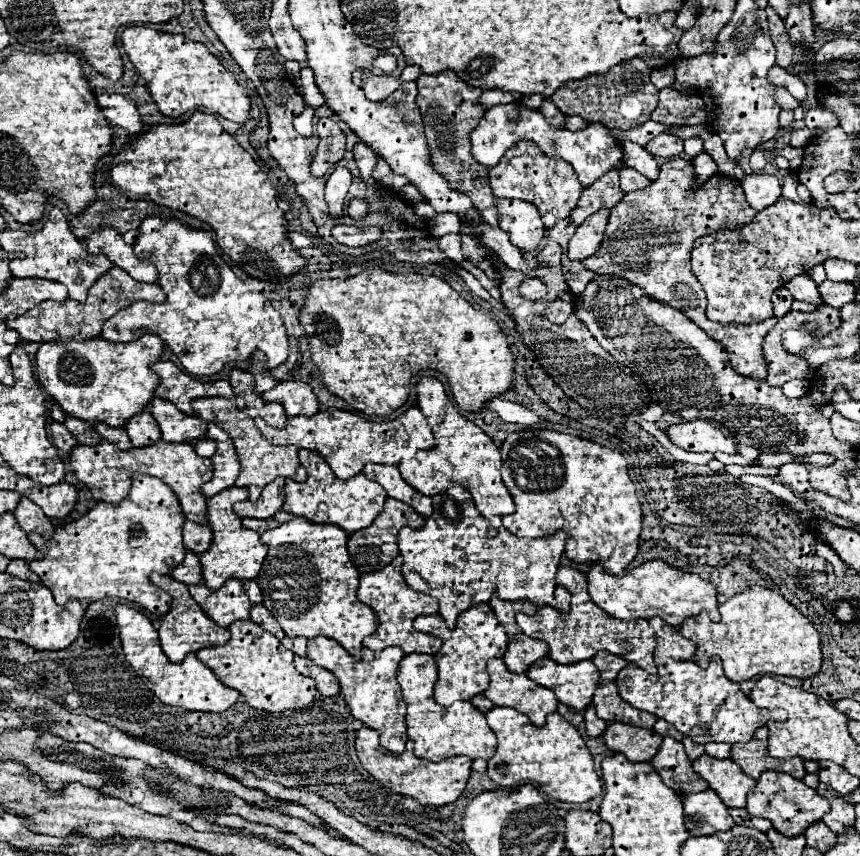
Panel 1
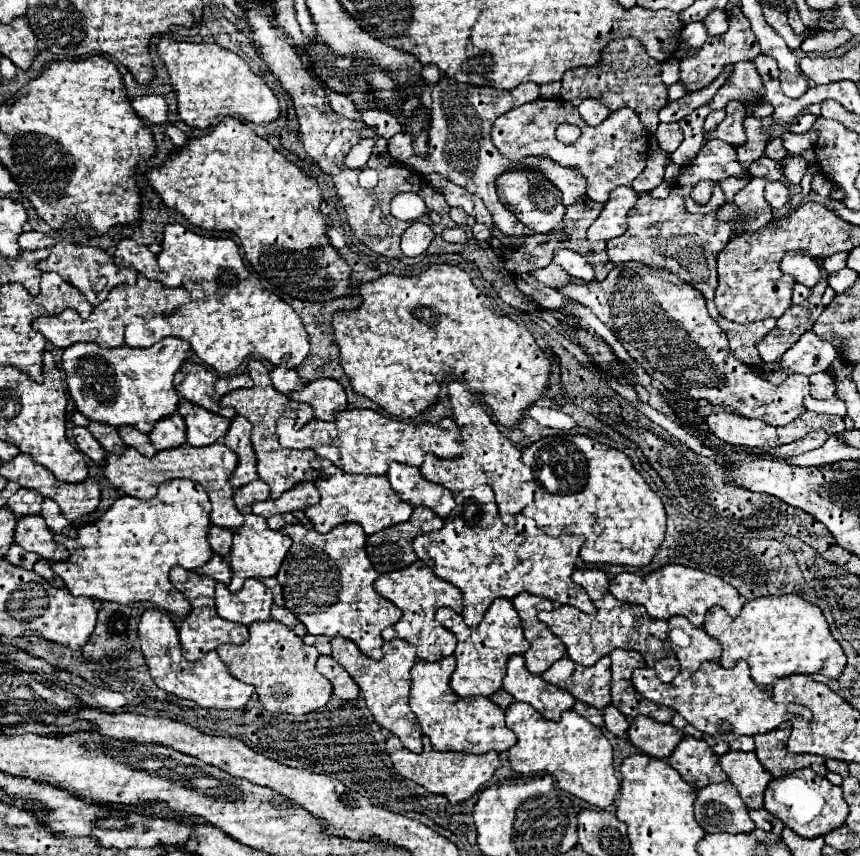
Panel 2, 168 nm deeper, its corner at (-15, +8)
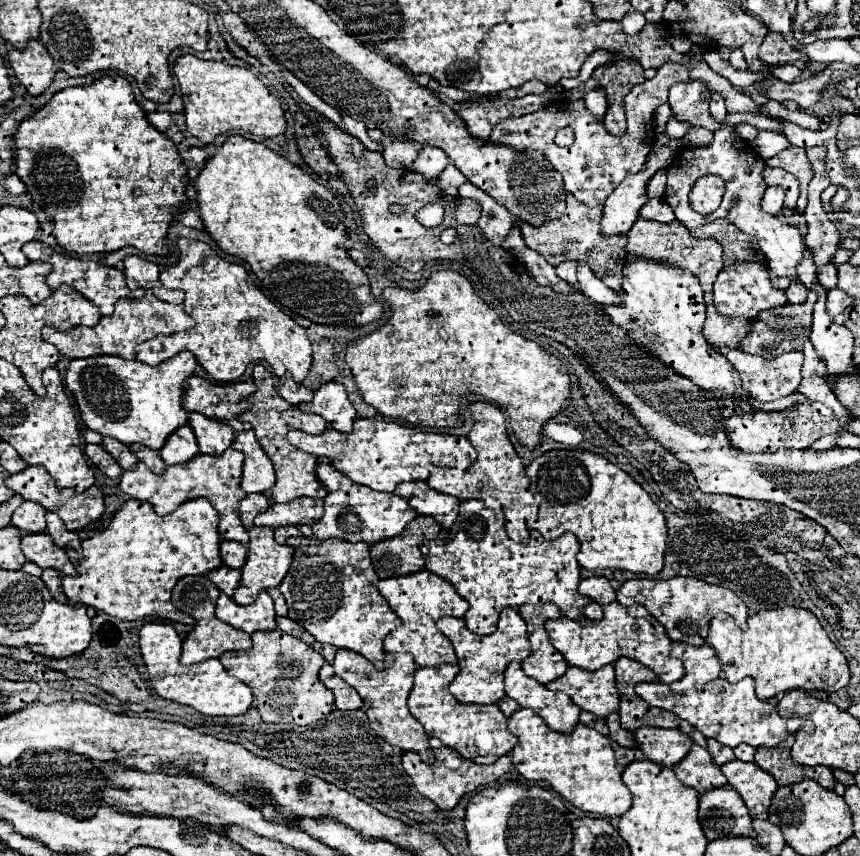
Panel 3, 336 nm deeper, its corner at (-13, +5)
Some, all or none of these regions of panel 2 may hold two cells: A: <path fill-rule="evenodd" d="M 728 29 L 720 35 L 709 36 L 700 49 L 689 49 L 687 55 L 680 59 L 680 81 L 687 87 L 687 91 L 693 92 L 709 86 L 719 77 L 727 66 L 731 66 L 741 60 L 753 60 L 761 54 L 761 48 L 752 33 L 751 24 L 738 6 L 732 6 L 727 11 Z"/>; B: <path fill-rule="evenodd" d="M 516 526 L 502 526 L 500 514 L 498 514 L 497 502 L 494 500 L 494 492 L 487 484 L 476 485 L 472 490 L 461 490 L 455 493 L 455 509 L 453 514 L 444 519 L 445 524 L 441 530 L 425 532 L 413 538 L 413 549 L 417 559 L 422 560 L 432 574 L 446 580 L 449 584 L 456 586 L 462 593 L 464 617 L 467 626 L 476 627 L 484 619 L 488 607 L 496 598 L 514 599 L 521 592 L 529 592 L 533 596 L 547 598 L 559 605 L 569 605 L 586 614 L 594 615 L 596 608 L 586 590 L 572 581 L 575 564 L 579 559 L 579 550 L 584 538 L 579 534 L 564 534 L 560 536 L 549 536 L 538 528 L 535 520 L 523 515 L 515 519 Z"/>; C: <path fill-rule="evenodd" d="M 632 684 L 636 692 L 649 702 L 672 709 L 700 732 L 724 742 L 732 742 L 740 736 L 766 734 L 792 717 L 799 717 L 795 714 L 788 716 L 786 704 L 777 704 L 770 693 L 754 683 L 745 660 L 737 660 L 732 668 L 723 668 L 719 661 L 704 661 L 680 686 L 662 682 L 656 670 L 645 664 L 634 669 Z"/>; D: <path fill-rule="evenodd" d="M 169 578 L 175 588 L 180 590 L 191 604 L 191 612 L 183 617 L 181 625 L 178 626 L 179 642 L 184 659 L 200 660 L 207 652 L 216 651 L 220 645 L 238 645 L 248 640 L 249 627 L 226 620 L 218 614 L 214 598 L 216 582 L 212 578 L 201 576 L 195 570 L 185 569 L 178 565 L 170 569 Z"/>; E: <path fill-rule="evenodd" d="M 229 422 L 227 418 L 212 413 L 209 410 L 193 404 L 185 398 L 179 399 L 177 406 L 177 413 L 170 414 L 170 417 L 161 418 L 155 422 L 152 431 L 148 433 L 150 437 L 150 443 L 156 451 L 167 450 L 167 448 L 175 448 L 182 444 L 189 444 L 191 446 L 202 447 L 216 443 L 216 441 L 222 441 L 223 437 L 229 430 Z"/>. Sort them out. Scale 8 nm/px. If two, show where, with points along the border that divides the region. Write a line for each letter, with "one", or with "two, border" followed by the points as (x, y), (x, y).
A: one
B: one
C: one
D: one
E: two, border (176, 413), (183, 419), (186, 442)

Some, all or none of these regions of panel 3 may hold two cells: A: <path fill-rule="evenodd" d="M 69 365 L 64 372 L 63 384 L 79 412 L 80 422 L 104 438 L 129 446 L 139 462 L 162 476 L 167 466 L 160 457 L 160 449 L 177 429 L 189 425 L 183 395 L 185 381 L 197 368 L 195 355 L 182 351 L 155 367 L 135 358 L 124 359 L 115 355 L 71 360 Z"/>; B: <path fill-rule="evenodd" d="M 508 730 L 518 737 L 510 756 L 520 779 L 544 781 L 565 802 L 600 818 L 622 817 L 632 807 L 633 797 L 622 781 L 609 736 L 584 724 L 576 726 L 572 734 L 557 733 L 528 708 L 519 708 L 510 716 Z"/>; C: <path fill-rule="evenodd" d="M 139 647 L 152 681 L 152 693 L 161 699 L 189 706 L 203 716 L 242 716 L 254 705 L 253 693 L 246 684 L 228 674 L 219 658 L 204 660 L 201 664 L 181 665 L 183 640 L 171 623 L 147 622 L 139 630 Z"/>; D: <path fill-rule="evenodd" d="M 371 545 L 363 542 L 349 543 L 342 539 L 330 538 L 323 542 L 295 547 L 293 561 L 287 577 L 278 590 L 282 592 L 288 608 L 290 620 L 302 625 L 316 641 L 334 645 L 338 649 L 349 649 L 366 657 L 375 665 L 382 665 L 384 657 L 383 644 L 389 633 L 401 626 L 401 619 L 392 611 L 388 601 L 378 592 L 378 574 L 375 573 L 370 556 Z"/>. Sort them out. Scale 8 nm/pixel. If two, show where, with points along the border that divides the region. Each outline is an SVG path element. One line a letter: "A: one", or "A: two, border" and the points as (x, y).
A: two, border (129, 446), (133, 443), (139, 443), (158, 452)
B: one
C: one
D: one

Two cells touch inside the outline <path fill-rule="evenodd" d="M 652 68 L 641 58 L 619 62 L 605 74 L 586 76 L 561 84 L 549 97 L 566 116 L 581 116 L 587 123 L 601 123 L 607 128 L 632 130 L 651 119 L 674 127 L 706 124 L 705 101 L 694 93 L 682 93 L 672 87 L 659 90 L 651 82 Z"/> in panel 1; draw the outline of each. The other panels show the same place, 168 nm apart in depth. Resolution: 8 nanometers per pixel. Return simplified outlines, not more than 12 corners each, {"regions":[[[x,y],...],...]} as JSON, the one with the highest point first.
{"regions":[[[641,58],[561,84],[566,116],[632,130],[659,103]],[[663,88],[650,119],[674,127],[706,124],[696,92]]]}

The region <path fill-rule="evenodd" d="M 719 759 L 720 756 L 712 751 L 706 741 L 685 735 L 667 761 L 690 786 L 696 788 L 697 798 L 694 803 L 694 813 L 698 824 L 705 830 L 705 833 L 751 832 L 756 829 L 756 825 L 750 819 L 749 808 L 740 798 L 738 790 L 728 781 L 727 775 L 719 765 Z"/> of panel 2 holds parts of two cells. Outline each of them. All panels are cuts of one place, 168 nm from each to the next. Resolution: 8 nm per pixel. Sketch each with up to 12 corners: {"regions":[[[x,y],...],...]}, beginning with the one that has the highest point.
{"regions":[[[685,735],[667,761],[698,791],[728,781],[706,741]],[[729,781],[698,790],[694,813],[705,833],[756,829]]]}

